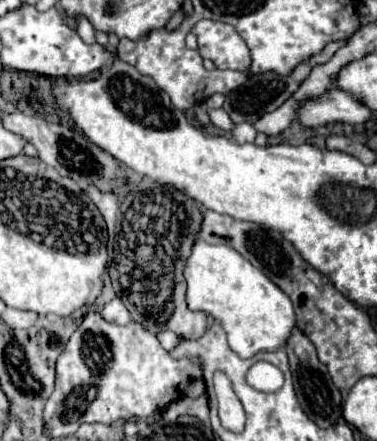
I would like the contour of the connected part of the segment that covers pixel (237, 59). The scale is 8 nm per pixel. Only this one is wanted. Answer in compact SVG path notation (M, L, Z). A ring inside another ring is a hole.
M199 20L193 26L193 34L199 42L199 54L213 60L217 68L249 72L249 48L233 26L217 20Z

